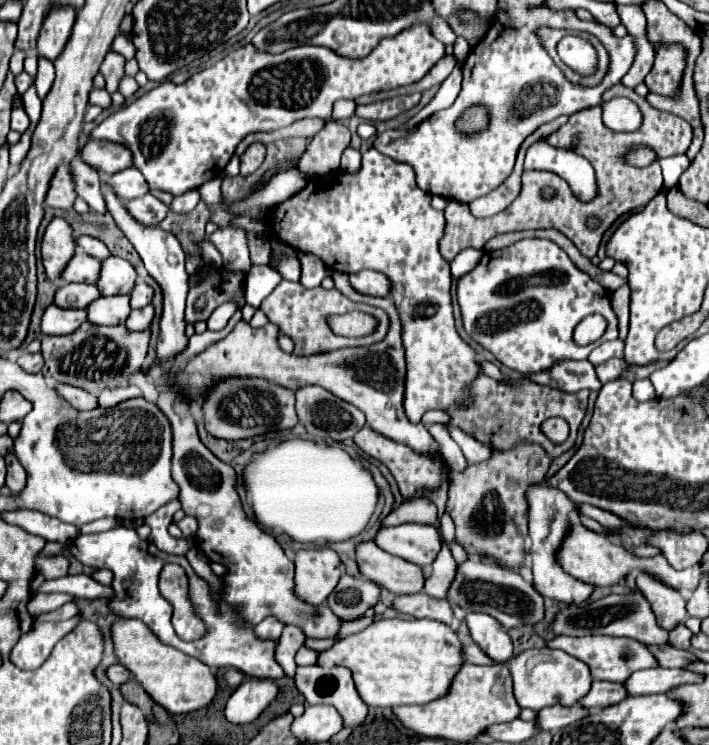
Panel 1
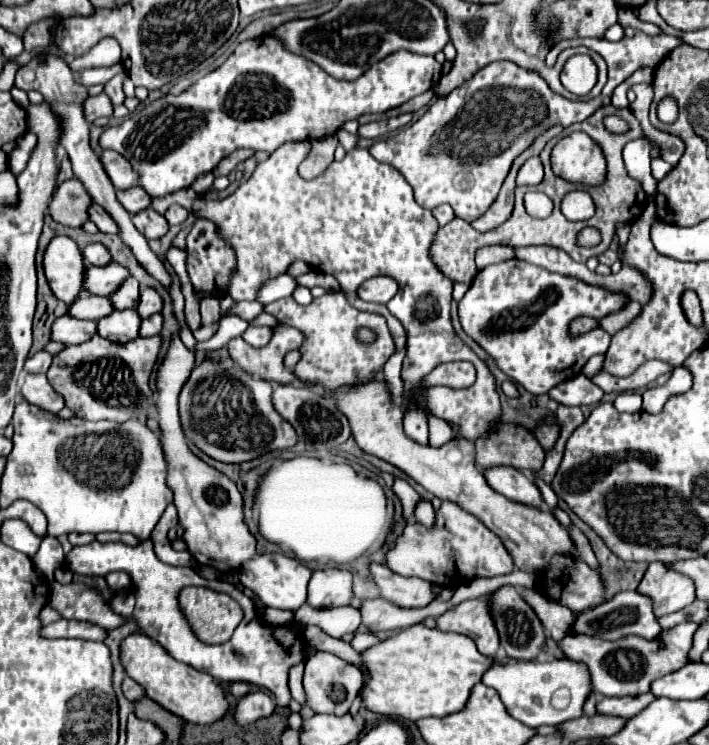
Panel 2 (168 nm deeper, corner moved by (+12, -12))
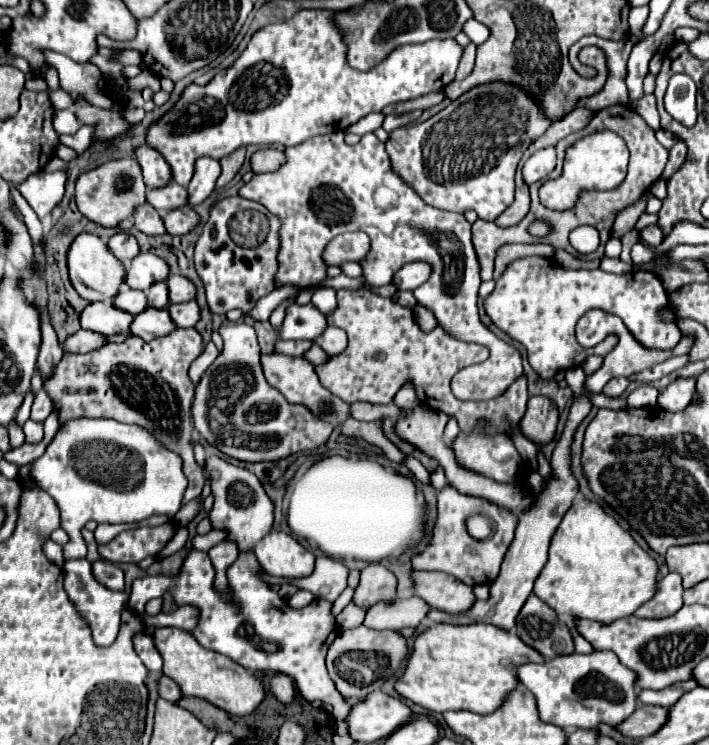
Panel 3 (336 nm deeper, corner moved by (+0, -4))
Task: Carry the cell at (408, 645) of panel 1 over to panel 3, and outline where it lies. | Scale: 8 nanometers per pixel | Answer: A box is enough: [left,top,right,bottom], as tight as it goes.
[396,624,546,714]

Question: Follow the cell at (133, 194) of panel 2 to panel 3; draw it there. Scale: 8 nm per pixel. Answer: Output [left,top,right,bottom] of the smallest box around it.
[148,182,188,214]

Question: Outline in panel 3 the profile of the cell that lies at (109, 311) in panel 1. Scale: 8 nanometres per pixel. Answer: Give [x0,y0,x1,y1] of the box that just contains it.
[130,308,176,340]

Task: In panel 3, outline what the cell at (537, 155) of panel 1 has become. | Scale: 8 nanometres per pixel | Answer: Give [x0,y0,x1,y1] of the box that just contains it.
[522,146,556,184]

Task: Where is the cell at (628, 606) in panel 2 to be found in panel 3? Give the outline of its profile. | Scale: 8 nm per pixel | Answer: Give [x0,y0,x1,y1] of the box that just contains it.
[636,572,682,618]

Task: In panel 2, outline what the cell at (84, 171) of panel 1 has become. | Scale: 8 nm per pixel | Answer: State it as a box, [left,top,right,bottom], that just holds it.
[88,204,116,234]

